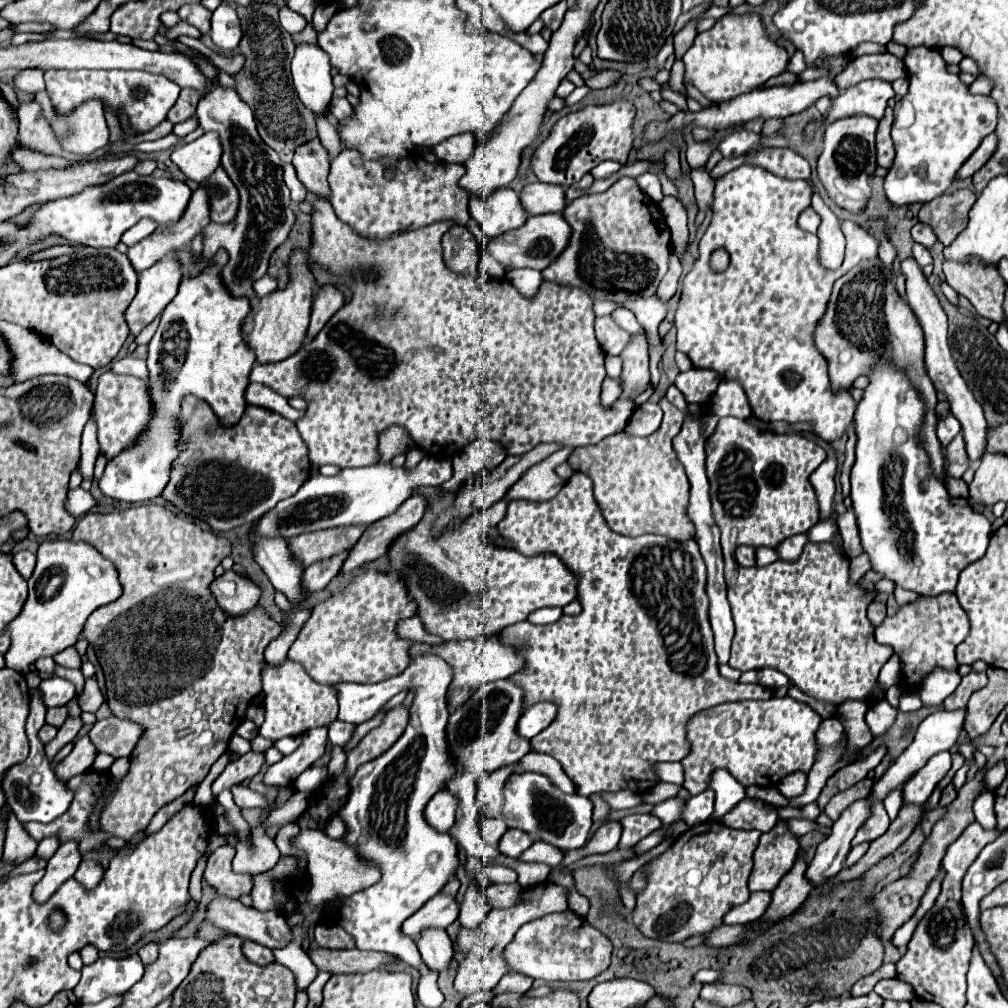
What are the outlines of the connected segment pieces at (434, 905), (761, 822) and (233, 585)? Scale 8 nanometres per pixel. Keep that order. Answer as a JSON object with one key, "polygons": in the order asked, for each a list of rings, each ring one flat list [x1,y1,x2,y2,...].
{"polygons":[[[439,892,433,900,429,900,429,904,425,904,425,908,419,908,413,916,409,916,409,920,405,920,401,932,417,940,417,936,421,936,425,928,447,928,455,922,457,916,459,908,455,904,455,898]],[[745,798,733,812,727,812,721,822,733,828,755,828,759,832,769,832,779,822,779,808,757,798]],[[227,570,223,576,215,578,213,584,209,584,209,590,213,592,219,608,231,616,247,614,253,606,257,606,261,596,261,590,249,578,243,578,233,570]]]}

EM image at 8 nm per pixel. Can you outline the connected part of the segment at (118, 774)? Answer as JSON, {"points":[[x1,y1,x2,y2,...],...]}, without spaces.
{"points":[[117,758,109,772,111,772,113,780,121,780,127,774,127,770,129,770,129,758]]}

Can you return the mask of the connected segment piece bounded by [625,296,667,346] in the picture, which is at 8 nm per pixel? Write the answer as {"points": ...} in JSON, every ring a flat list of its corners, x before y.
{"points":[[651,296,651,298,641,298,641,300,633,300,633,302,627,302,625,304,629,310,633,310,633,314,637,316,639,324,643,326,647,338,649,338,649,344,651,346,659,346,661,340,659,340,659,334,657,334,657,326,663,322,665,318,665,312,667,312,667,304,661,302,659,298]]}

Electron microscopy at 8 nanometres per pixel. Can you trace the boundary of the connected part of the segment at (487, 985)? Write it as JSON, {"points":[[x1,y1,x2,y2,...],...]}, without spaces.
{"points":[[541,882,533,888,527,888,517,906,507,908,507,910,491,910,489,916,483,920,483,924,477,930,461,928,461,932,457,936,457,944,467,954,467,958,461,960,461,964,459,964,455,988,465,996,475,994,479,990,493,990,493,984,497,984,507,974,507,966,501,958,501,952,513,940,515,932,531,920,537,920,551,912,565,912,565,910,567,910,567,890,553,882]]}

